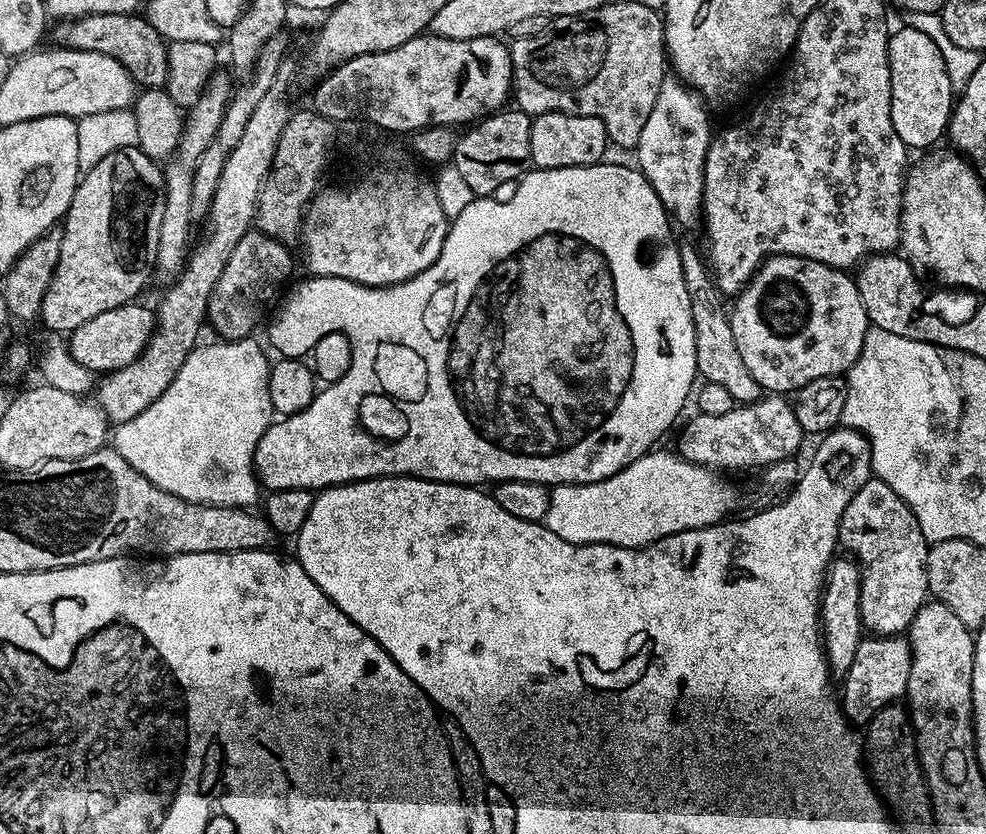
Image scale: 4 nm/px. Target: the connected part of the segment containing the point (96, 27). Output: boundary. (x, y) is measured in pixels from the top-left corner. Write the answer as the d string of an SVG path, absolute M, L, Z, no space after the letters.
M127 12L126 14L90 14L89 16L77 16L75 18L64 18L59 21L60 24L56 29L51 29L50 36L53 36L57 45L65 48L73 48L74 50L86 50L87 52L97 52L98 54L106 54L106 58L114 58L114 62L118 62L132 76L137 85L141 89L146 88L164 88L164 83L168 77L168 45L169 41L162 38L162 34L158 34L158 30L154 30L154 26L150 26L150 22L143 15Z

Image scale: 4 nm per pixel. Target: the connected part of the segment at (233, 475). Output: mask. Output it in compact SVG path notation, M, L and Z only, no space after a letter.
M256 338L215 343L205 348L204 345L197 346L188 355L186 362L182 362L182 370L178 370L174 382L170 382L166 394L162 394L158 402L142 410L138 418L115 425L114 447L130 466L134 466L134 470L138 470L138 474L178 498L195 504L251 509L252 503L256 499L257 503L262 496L261 485L252 467L254 450L274 420L268 381L269 353L260 349Z

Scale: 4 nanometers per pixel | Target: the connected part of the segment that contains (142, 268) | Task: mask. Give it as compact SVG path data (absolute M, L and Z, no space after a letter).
M139 146L114 150L114 154L106 154L98 166L83 173L62 221L62 254L58 254L54 278L42 298L39 323L44 323L52 334L71 334L75 328L82 326L82 322L90 322L90 318L106 310L133 303L139 297L136 295L147 286L148 279L156 272L162 210L166 210L164 173L161 165Z

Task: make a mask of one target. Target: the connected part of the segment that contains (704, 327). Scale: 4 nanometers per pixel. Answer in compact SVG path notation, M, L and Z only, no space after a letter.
M679 241L680 261L682 262L682 270L684 271L684 281L686 282L686 294L690 294L690 306L692 307L692 317L694 318L694 334L696 335L696 371L707 383L714 386L723 386L730 398L736 400L737 405L753 404L755 400L760 399L762 389L758 381L754 378L754 374L750 374L750 370L746 370L746 362L742 362L742 354L738 354L738 342L734 342L734 334L732 333L732 322L730 319L729 309L724 309L726 303L725 297L716 286L715 280L712 279L712 273L706 265L703 255L696 253L696 248L690 241Z

